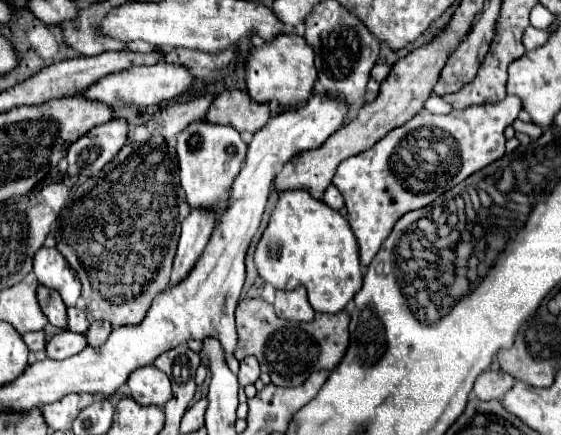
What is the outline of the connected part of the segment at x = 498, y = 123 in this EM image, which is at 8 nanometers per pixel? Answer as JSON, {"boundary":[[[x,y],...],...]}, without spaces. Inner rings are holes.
{"boundary":[[[508,95],[498,103],[452,109],[448,115],[432,115],[422,109],[408,123],[392,129],[368,151],[352,155],[338,165],[332,183],[344,195],[348,223],[358,239],[364,271],[404,213],[426,207],[444,189],[452,189],[504,155],[504,129],[518,117],[520,109],[522,103],[514,95]],[[422,127],[430,129],[438,143],[420,139],[418,129]]]}

